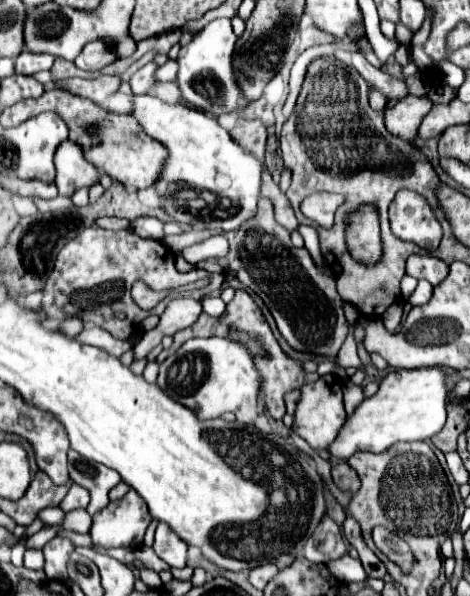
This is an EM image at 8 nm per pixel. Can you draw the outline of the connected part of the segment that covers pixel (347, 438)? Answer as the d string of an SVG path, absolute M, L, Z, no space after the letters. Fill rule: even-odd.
M416 368L416 370L388 370L380 380L378 392L364 398L346 418L336 440L328 446L334 458L348 460L354 452L384 452L396 442L430 440L446 422L448 384L444 368Z

